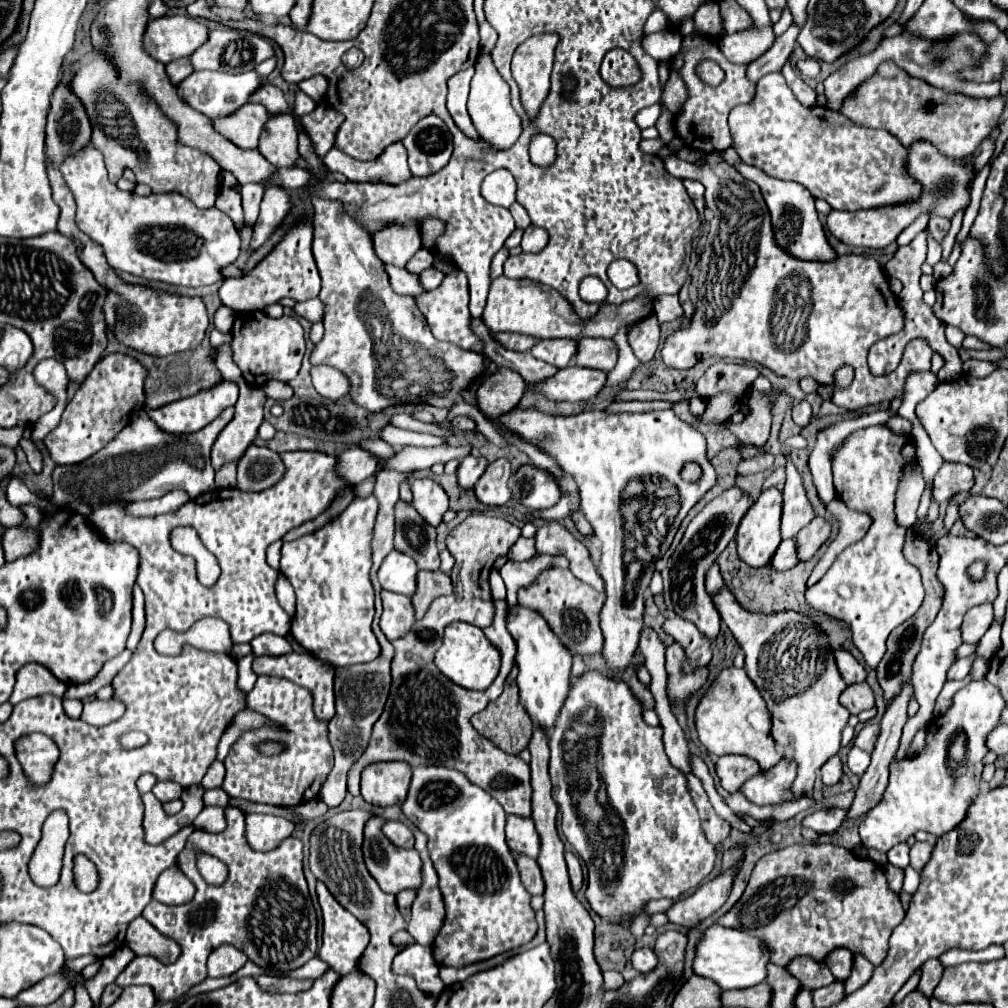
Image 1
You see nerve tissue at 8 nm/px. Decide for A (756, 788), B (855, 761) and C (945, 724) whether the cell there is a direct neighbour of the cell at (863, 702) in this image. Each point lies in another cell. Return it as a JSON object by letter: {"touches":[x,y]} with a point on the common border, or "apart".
{"A":"apart","B":"apart","C":"apart"}

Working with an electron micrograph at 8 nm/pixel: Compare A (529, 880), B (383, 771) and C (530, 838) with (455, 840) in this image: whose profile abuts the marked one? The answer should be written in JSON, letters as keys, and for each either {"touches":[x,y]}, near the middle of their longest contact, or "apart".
{"A":{"touches":[520,876]},"B":{"touches":[408,786]},"C":{"touches":[505,838]}}

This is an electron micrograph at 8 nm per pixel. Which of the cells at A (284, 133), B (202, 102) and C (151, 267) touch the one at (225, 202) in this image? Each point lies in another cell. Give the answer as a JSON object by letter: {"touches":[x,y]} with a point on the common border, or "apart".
{"A":"apart","B":"apart","C":{"touches":[227,216]}}

